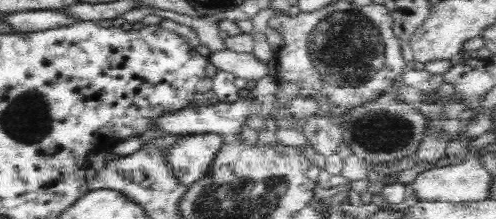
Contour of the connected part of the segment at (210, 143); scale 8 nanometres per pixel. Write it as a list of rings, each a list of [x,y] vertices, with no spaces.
[[[215,134],[182,135],[166,149],[167,165],[175,179],[189,187],[205,176],[215,152],[223,144],[223,136]]]

